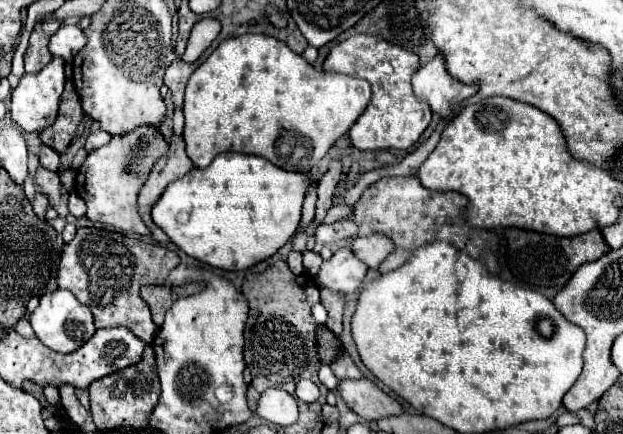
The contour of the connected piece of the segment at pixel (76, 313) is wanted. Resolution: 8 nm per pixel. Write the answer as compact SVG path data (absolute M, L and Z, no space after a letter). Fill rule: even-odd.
M55 290L49 294L43 294L39 300L39 306L35 308L33 314L29 314L31 328L35 330L35 336L51 350L55 352L75 352L81 348L93 334L95 334L95 324L93 324L93 314L89 306L81 304L71 292L67 290Z

